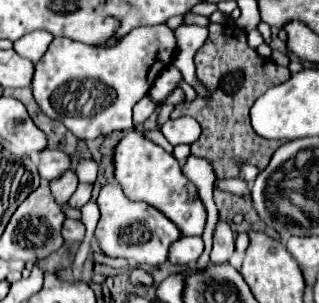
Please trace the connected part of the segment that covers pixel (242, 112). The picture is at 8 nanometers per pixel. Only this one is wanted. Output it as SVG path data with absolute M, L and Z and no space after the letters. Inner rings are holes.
M216 23L210 25L208 39L196 51L194 65L196 65L198 79L204 85L208 85L208 89L212 91L212 97L210 99L196 97L196 101L192 101L192 103L184 101L184 103L176 105L176 111L172 111L172 117L190 115L202 127L200 139L190 145L192 155L210 159L218 179L240 177L240 163L256 165L260 171L266 169L274 151L280 145L284 145L286 141L284 139L272 141L272 139L260 137L250 125L250 107L270 87L288 81L290 69L276 65L272 59L260 57L256 53L256 49L252 49L248 45L246 33L240 27L216 25ZM256 87L258 87L258 93L256 93Z

